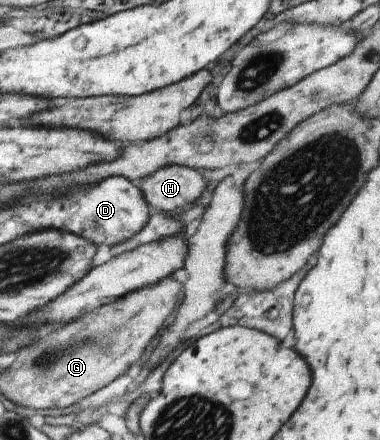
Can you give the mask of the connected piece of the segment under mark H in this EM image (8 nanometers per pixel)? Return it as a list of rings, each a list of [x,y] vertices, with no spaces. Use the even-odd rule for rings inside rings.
[[[171,164],[160,167],[152,174],[138,179],[135,181],[135,185],[143,194],[147,204],[151,205],[153,209],[169,214],[191,207],[191,205],[195,204],[195,200],[198,201],[198,197],[202,194],[202,191],[209,185],[209,181],[204,183],[202,180],[203,178],[199,169]]]

